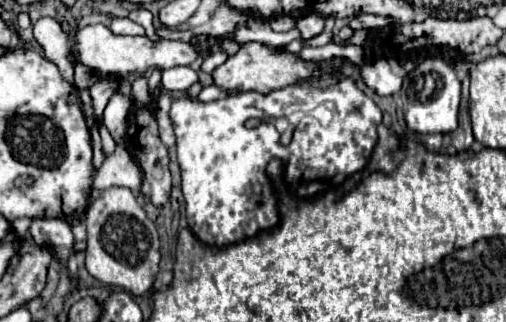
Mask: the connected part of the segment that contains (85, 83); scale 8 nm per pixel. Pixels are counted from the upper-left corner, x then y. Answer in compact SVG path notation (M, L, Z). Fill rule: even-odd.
M77 65L75 67L75 81L77 81L79 89L89 89L97 79L95 79L95 75L91 75L91 71L87 71L87 67Z

